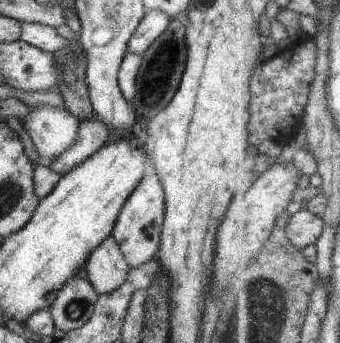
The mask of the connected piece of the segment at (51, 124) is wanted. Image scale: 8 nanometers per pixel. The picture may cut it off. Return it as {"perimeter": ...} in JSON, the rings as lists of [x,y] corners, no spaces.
{"perimeter":[[[53,106],[27,107],[30,112],[23,120],[20,130],[27,132],[41,160],[47,163],[52,162],[75,141],[79,121],[63,108],[54,108]]]}

